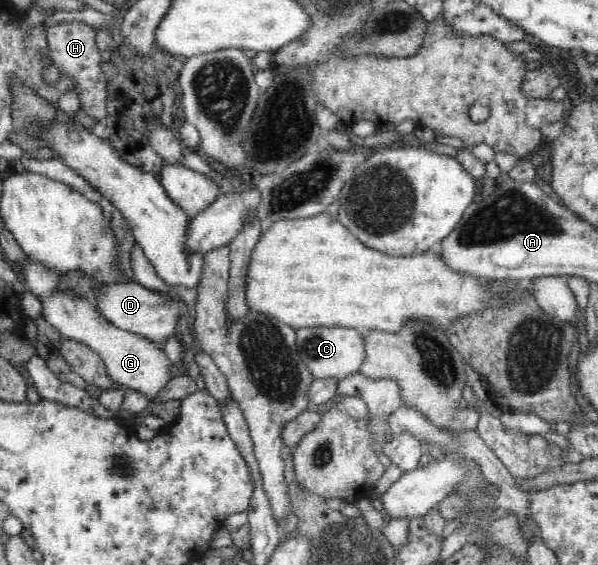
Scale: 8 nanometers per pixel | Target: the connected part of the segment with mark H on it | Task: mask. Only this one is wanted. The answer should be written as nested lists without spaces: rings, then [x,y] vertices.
[[[59,21],[47,30],[47,43],[52,63],[60,72],[69,74],[74,82],[72,91],[79,98],[80,110],[97,123],[104,123],[108,114],[108,83],[101,68],[102,55],[97,47],[96,32],[96,28],[82,21]]]

